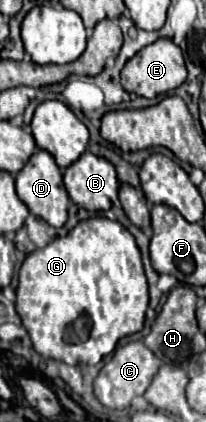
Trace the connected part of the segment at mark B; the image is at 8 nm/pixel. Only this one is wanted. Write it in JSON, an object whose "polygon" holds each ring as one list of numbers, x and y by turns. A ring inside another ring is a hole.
{"polygon":[[84,151,64,171,70,199,88,211,108,211,118,203,118,177,110,161]]}

